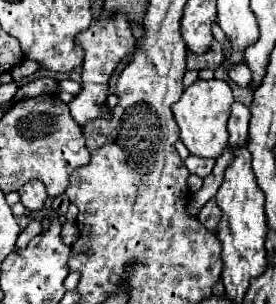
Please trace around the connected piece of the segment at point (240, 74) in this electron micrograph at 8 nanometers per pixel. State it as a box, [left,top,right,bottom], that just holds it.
[228,64,252,88]

